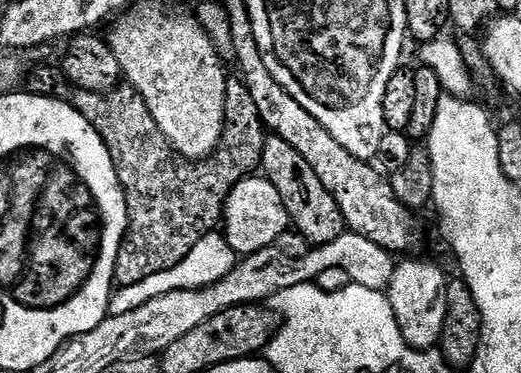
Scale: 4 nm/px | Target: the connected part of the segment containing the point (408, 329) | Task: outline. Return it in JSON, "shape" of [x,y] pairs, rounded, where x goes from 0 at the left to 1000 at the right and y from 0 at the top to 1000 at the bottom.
{"shape":[[[775,692],[762,705],[760,721],[756,724],[756,735],[749,745],[749,756],[745,759],[745,769],[741,775],[741,791],[745,796],[745,818],[752,823],[756,831],[756,853],[764,863],[764,885],[772,885],[772,906],[779,920],[789,928],[789,933],[804,933],[808,938],[829,938],[843,925],[845,898],[848,895],[848,874],[856,858],[856,777],[860,775],[860,753],[862,743],[858,737],[852,740],[852,729],[843,718],[837,708],[827,708],[821,697],[783,697],[791,692]]]}

